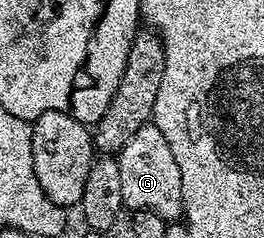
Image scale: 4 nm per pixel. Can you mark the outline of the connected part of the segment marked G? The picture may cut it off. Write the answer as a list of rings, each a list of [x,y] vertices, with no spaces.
[[[148,124],[139,128],[115,159],[123,200],[130,211],[146,210],[166,220],[177,220],[184,215],[183,176],[179,176],[179,164],[175,164],[171,144],[167,144],[157,126]]]

